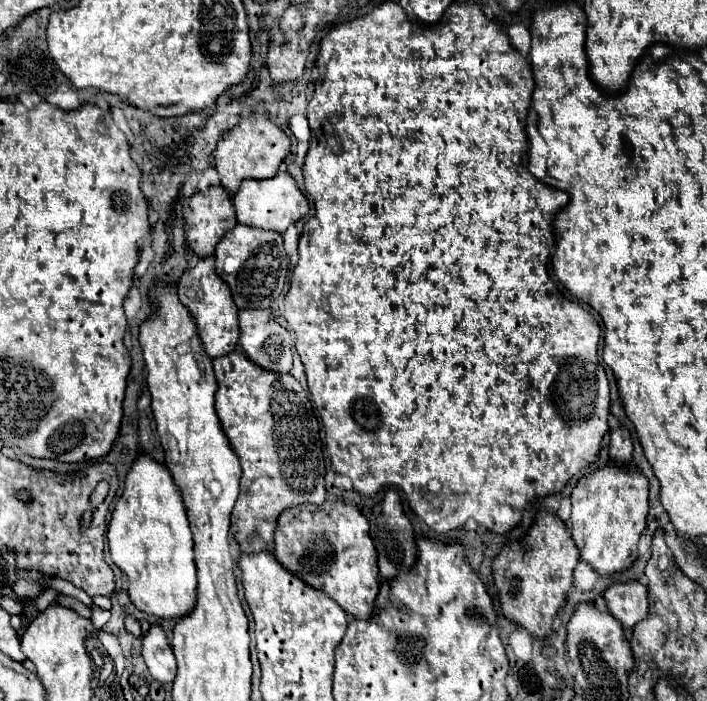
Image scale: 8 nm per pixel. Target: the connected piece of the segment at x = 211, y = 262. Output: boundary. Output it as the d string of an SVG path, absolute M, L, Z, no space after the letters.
M199 258L195 268L189 268L177 282L179 286L179 300L189 308L197 322L197 334L203 340L203 346L211 358L229 354L235 350L237 340L239 340L239 320L237 320L237 306L231 298L231 290L227 282L217 276L215 272L215 258Z

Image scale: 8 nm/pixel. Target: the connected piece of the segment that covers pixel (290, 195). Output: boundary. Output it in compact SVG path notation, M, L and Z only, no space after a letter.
M279 170L273 178L265 178L265 180L253 180L253 178L243 180L233 196L233 206L239 222L261 226L265 230L277 230L277 232L285 232L289 224L297 222L301 216L309 212L309 200L299 190L295 178L287 170Z

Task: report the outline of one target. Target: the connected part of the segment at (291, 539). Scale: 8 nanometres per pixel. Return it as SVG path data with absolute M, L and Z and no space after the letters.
M339 502L329 504L327 508L321 506L315 512L307 510L305 506L299 506L297 514L293 514L291 508L283 510L275 528L275 558L309 586L327 592L349 616L371 618L373 602L379 592L379 568L377 568L377 552L373 540L369 538L369 522L359 506Z

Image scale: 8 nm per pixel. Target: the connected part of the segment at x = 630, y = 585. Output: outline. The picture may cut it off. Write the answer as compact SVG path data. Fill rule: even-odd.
M639 580L615 582L603 596L609 612L613 612L627 630L647 616L647 586Z

